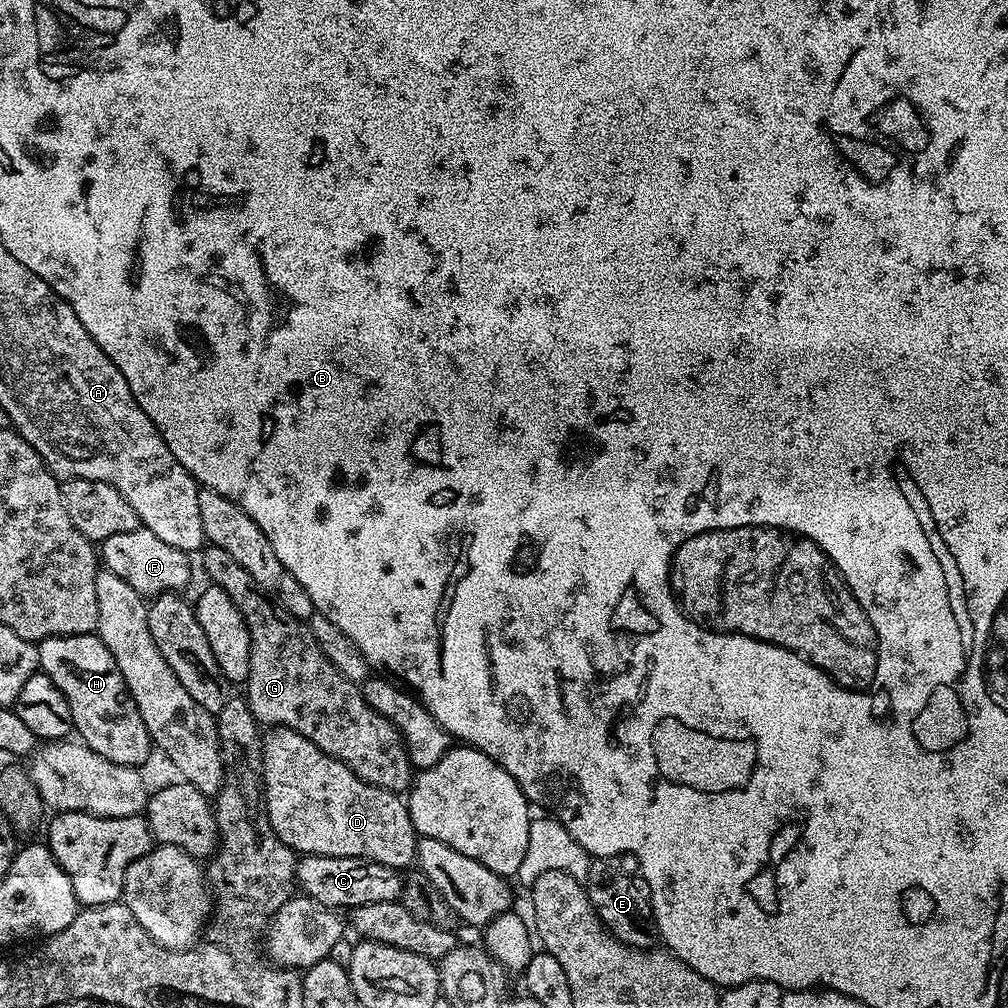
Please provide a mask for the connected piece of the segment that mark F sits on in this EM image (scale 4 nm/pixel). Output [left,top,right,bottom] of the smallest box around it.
[98,526,192,598]

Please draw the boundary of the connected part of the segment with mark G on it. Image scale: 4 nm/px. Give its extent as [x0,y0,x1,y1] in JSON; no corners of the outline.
[202,544,414,794]

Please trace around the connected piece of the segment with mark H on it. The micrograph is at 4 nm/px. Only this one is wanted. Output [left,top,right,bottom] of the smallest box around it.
[39,635,154,768]

